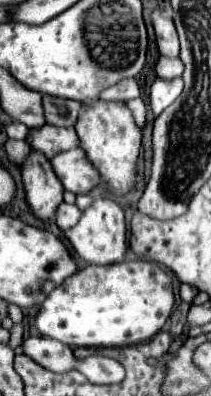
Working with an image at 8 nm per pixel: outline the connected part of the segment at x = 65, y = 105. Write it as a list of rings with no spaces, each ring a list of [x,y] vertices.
[[[43,96],[43,110],[45,110],[45,122],[53,126],[73,126],[77,122],[81,102],[69,100],[69,98],[55,98],[55,96]]]

